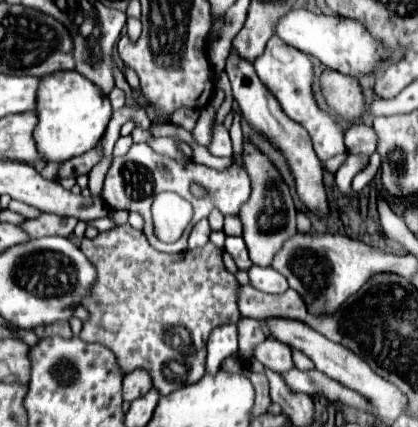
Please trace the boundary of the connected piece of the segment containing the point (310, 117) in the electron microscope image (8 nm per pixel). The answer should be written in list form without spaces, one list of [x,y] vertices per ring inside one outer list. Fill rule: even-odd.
[[[272,36],[266,44],[264,54],[258,56],[258,60],[254,60],[254,68],[256,68],[258,78],[264,82],[264,86],[274,94],[274,98],[282,106],[284,114],[308,130],[308,134],[314,142],[314,150],[322,162],[326,162],[338,154],[346,154],[342,126],[336,122],[336,118],[332,114],[320,110],[320,106],[316,104],[314,90],[312,90],[314,64],[308,54],[288,46],[278,36]]]

